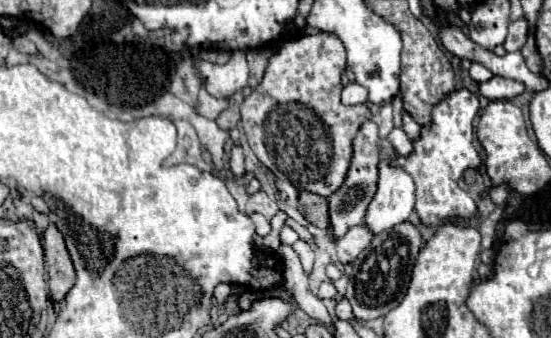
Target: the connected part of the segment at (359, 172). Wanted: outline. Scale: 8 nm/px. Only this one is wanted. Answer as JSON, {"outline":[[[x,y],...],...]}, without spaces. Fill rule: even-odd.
{"outline":[[[367,120],[353,142],[353,160],[343,186],[329,198],[329,234],[339,240],[351,226],[357,226],[365,218],[365,210],[377,190],[377,164],[379,164],[379,132],[377,124]]]}

